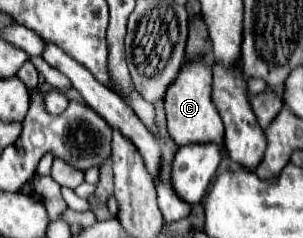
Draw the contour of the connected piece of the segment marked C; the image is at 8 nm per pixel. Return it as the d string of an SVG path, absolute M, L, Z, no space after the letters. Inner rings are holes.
M201 57L187 59L185 65L181 65L177 79L167 89L167 95L163 99L165 113L167 113L167 129L177 145L183 147L189 143L207 143L207 141L221 143L223 141L223 121L211 99L211 91L213 91L211 65Z

